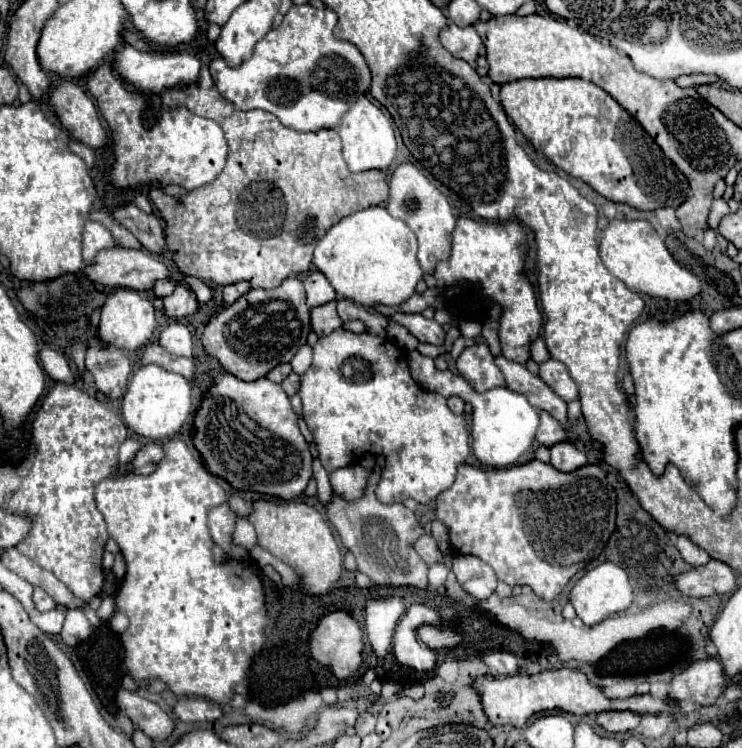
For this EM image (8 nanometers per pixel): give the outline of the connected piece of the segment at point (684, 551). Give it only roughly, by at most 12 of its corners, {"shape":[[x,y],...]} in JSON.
{"shape":[[677,536],[683,560],[691,566],[703,566],[711,560],[707,552],[685,536]]}

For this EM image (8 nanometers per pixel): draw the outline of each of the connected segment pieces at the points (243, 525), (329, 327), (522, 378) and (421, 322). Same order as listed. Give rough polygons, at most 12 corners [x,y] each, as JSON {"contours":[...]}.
{"contours":[[[237,518],[237,546],[251,550],[257,544],[255,528],[247,518]],[[335,302],[311,310],[311,328],[319,336],[341,328]],[[497,356],[507,388],[567,426],[567,404],[523,364]],[[397,312],[387,320],[407,328],[419,342],[443,344],[445,332],[421,314]]]}

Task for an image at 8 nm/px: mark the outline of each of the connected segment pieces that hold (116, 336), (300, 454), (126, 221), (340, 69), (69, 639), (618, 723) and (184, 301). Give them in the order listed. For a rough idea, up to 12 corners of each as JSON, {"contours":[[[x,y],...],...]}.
{"contours":[[[141,292],[107,296],[97,332],[137,350],[155,328],[155,308]],[[209,372],[193,446],[233,490],[295,500],[309,444],[269,378]],[[135,204],[113,210],[145,250],[159,254],[165,234],[153,214]],[[291,6],[213,82],[239,110],[337,128],[367,94],[331,8]],[[67,610],[61,642],[89,638],[91,624],[81,610]],[[629,710],[597,714],[597,724],[609,732],[631,732],[641,714]],[[177,286],[163,300],[165,314],[181,320],[203,304],[193,290]]]}

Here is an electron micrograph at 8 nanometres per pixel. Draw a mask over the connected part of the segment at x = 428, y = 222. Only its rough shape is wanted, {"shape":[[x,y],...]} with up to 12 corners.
{"shape":[[411,162],[389,178],[387,210],[419,240],[425,274],[449,258],[457,222]]}

